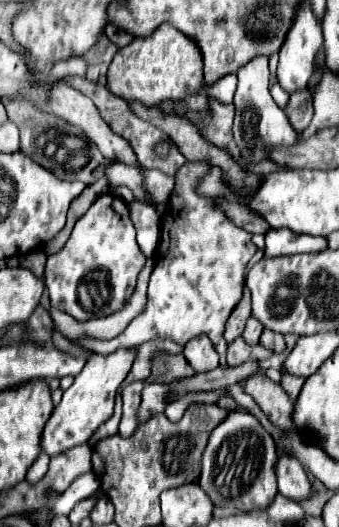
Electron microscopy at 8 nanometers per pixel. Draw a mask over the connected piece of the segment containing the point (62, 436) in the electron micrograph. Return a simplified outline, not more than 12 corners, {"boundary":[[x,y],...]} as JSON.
{"boundary":[[133,348],[87,360],[41,438],[49,456],[85,444],[113,414]]}

